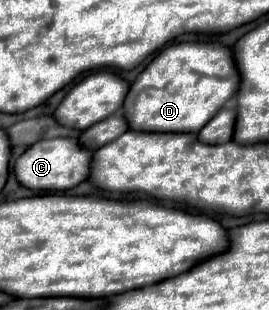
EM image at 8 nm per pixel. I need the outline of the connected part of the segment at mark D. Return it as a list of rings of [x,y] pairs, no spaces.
[[[182,42],[182,44],[172,44],[168,48],[164,48],[146,68],[144,72],[138,74],[138,78],[134,80],[134,84],[130,86],[130,92],[124,100],[124,118],[128,120],[128,130],[136,130],[136,132],[184,132],[184,134],[196,134],[232,96],[234,92],[238,90],[238,84],[240,84],[240,76],[236,72],[236,64],[234,64],[234,58],[232,58],[232,50],[222,46],[222,44],[214,44],[214,42]]]

